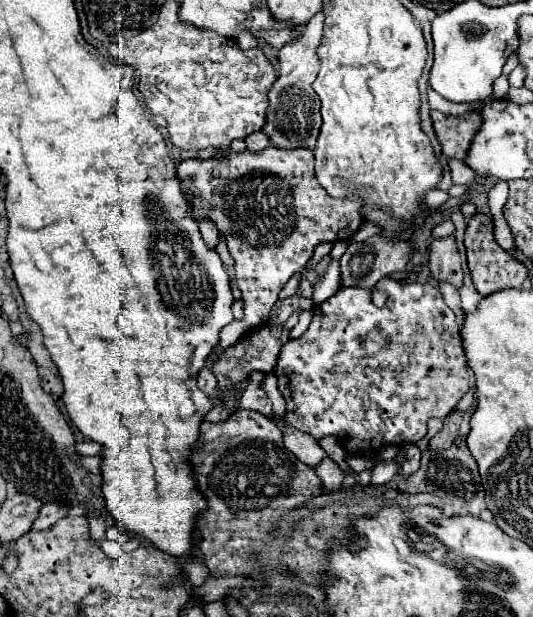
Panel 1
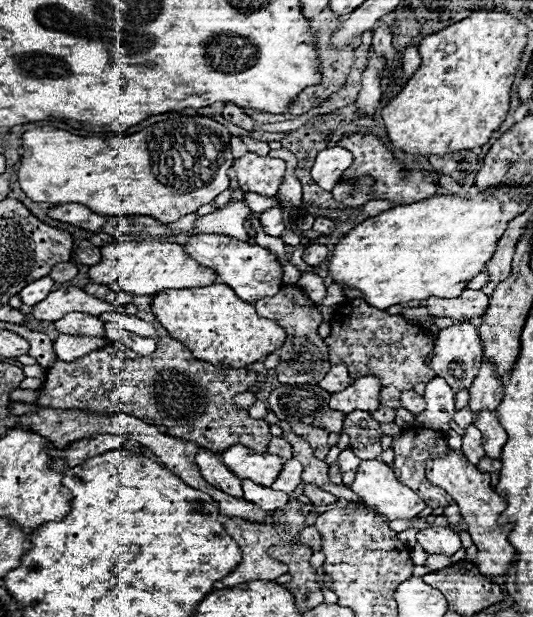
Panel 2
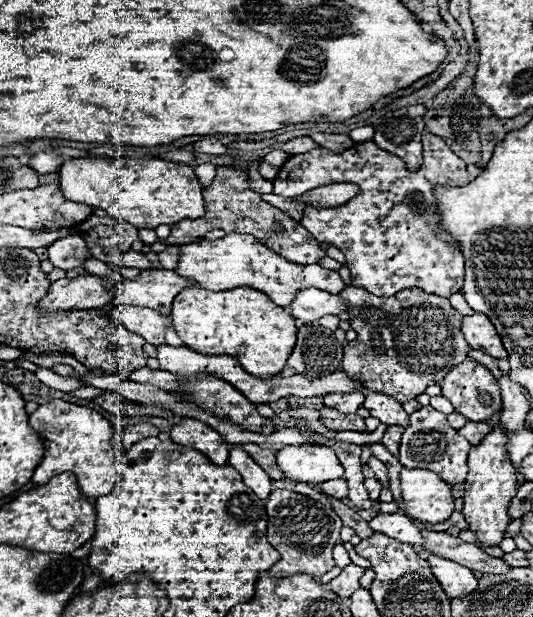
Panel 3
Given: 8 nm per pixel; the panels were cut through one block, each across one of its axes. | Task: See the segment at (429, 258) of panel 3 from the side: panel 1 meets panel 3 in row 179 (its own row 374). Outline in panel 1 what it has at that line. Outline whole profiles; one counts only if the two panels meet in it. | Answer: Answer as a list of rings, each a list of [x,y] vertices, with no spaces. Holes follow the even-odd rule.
[[[394,278],[380,280],[376,284],[376,288],[384,290],[388,294],[388,300],[386,300],[386,304],[382,308],[376,308],[372,304],[372,290],[356,288],[356,286],[342,286],[332,298],[328,298],[326,302],[314,306],[314,310],[312,310],[314,318],[312,318],[308,330],[304,332],[304,336],[300,336],[296,340],[290,340],[290,342],[286,342],[286,346],[282,346],[282,354],[278,356],[278,366],[274,368],[274,374],[278,376],[278,390],[280,390],[280,394],[282,394],[284,402],[286,402],[286,420],[294,428],[314,436],[316,440],[326,436],[326,434],[336,434],[350,454],[360,454],[360,456],[378,452],[382,446],[394,444],[394,442],[396,444],[400,444],[404,440],[418,442],[420,438],[426,436],[428,418],[432,418],[432,416],[444,418],[450,410],[456,408],[458,400],[470,388],[470,372],[468,372],[464,350],[460,346],[460,336],[458,336],[460,326],[456,324],[454,312],[446,306],[440,290],[436,286],[430,286],[430,284],[402,284],[402,282],[396,282]]]

